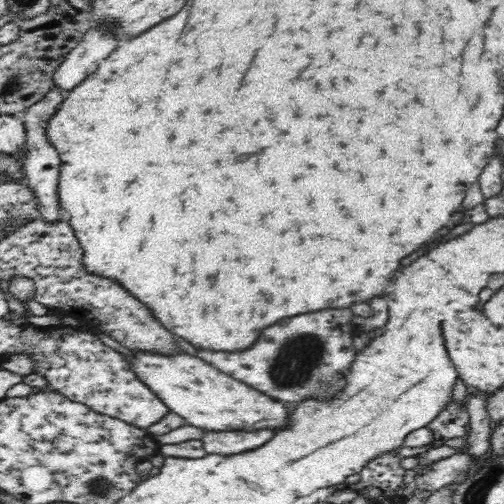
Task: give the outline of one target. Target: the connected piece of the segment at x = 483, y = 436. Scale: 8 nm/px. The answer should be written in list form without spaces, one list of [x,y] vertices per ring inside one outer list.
[[[480,392],[479,394],[469,394],[465,400],[465,408],[469,414],[465,448],[470,458],[478,460],[491,447],[492,424],[490,424],[491,420],[488,418],[486,408],[488,396],[484,392]]]

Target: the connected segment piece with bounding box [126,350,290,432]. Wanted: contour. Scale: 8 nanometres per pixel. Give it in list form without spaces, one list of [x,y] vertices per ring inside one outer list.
[[[132,350],[133,357],[127,357],[133,372],[144,384],[148,385],[152,392],[158,395],[158,398],[173,412],[185,418],[188,425],[202,428],[203,430],[213,430],[222,432],[222,430],[244,430],[244,432],[254,432],[254,430],[282,430],[288,426],[288,416],[290,410],[276,402],[274,399],[245,382],[236,380],[228,374],[224,374],[214,366],[206,363],[201,358],[178,352],[178,354],[154,354],[153,352],[143,352],[143,350]]]

